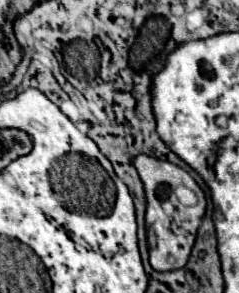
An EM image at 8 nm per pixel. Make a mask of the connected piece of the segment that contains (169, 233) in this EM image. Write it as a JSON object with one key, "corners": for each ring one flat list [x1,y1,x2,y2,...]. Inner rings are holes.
{"corners":[[139,155,139,157,135,157,135,169,139,171,139,177,141,177,141,181,145,185,145,193,147,193,145,221,147,221,149,229,155,235,155,243,149,249,151,267,155,271,181,269,181,267,185,267,185,263,189,259,189,253,191,253,191,247,195,243,195,235,197,235,197,229,199,229,199,223,205,215,205,195,185,169,181,169,181,167,169,163,169,161],[179,185,189,187,197,195,197,205,195,207,185,207,185,205,179,203,179,199,175,195,175,189]]}

